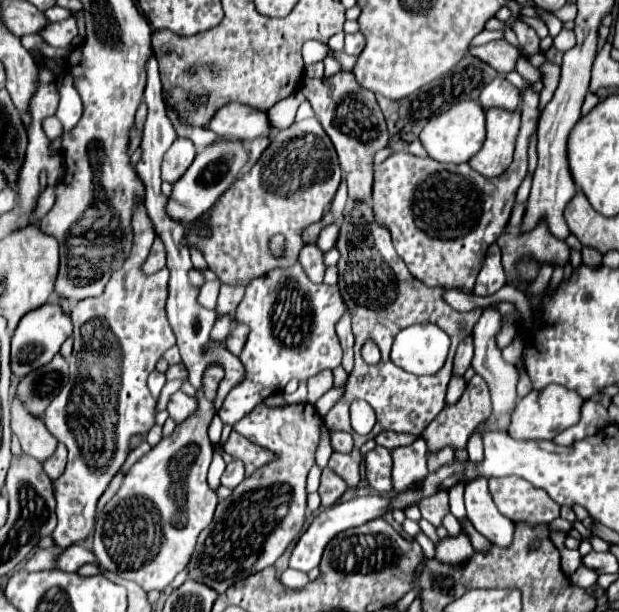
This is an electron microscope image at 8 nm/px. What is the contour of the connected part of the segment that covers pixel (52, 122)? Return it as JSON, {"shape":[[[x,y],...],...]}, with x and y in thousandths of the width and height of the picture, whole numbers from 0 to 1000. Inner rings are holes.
{"shape":[[[87,188],[87,191],[78,191],[78,194],[71,194],[71,201],[78,204],[78,211],[74,211],[74,221],[78,221],[78,227],[94,227],[97,221],[100,221],[100,201],[94,198],[94,191]]]}

